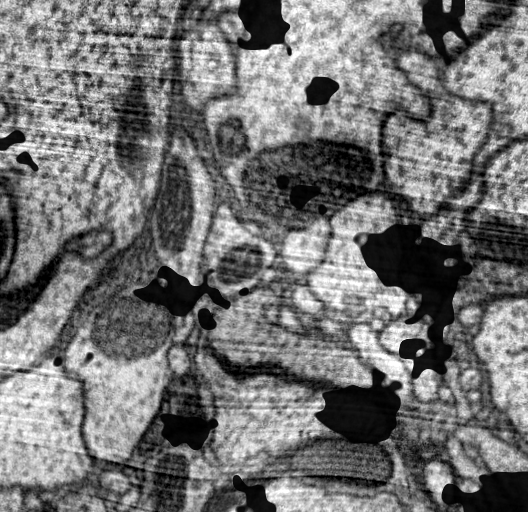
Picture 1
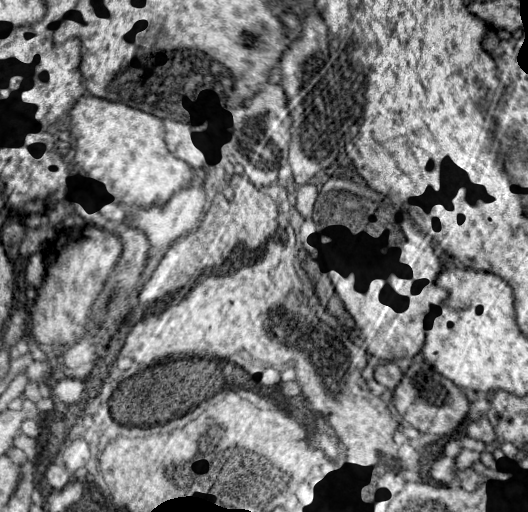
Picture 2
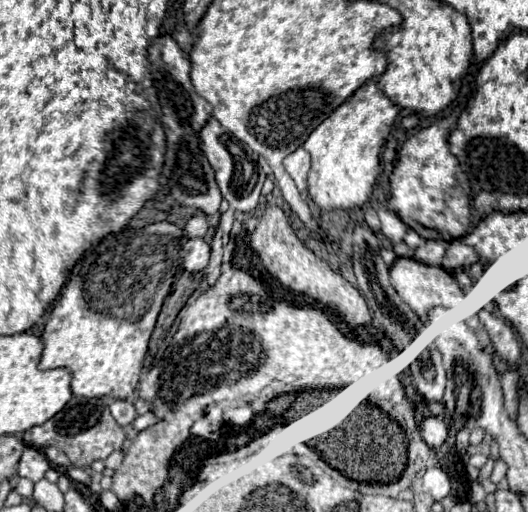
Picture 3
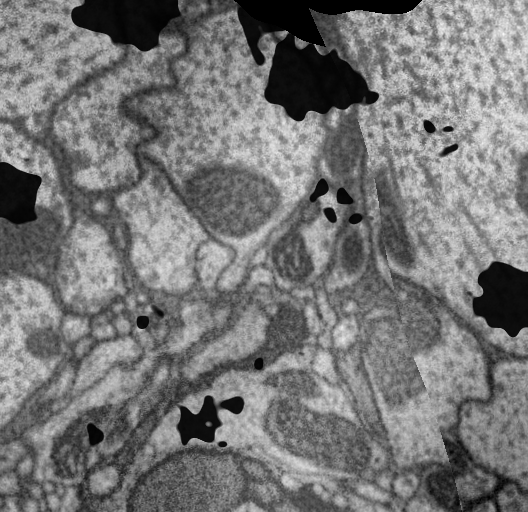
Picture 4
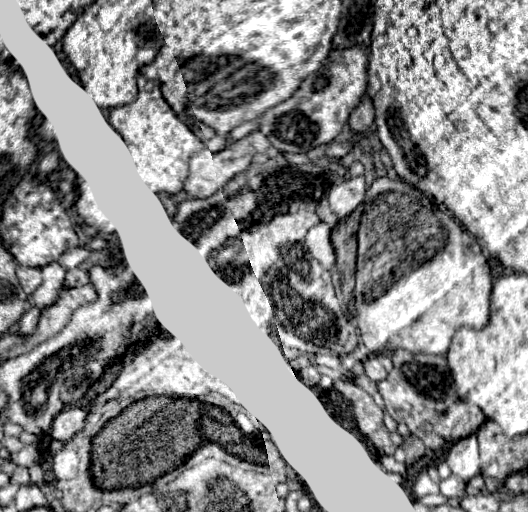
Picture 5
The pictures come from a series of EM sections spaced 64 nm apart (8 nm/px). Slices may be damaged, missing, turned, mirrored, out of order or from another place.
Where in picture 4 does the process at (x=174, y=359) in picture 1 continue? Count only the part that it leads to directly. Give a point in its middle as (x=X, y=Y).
(x=346, y=332)

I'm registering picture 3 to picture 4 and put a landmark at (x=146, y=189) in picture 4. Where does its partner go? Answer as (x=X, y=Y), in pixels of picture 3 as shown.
(x=366, y=101)

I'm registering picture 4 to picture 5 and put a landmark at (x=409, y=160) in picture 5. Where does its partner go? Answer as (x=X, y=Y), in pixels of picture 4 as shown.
(x=397, y=256)

